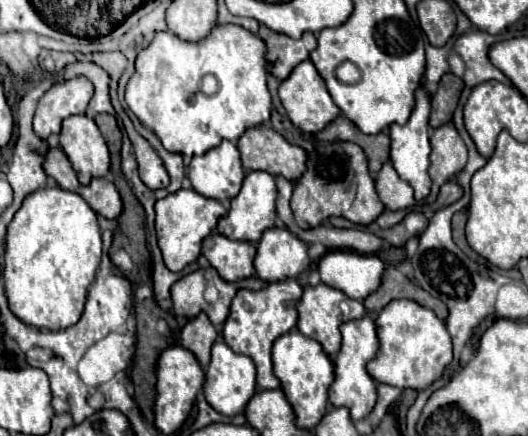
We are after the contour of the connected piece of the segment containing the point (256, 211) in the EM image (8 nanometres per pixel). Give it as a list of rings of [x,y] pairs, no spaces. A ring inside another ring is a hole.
[[[250,171],[244,177],[240,193],[232,199],[232,205],[230,205],[230,211],[228,211],[230,221],[228,221],[228,217],[220,219],[218,221],[218,231],[222,235],[226,235],[226,237],[230,235],[230,239],[236,239],[236,241],[258,243],[262,233],[266,229],[274,227],[274,221],[276,221],[276,209],[274,209],[276,195],[278,195],[278,189],[276,189],[274,177],[270,173],[266,173],[266,171]]]

